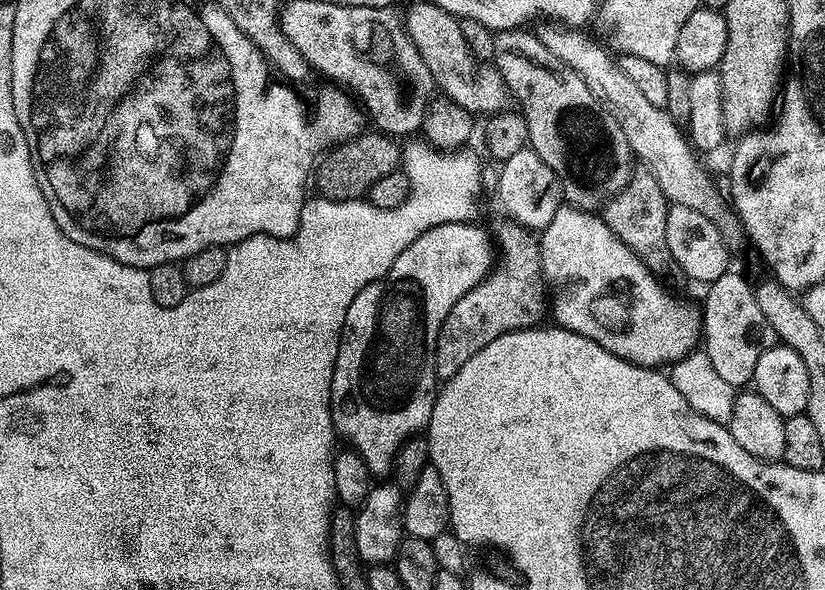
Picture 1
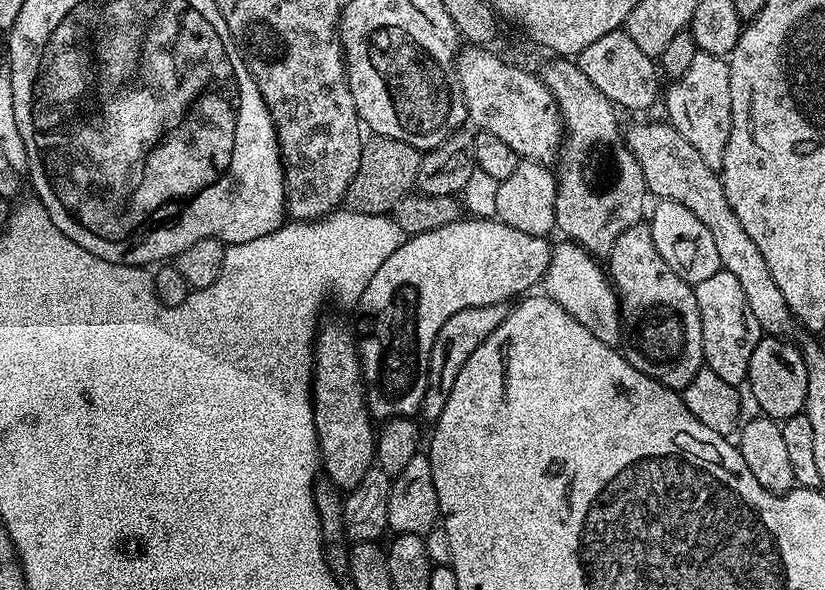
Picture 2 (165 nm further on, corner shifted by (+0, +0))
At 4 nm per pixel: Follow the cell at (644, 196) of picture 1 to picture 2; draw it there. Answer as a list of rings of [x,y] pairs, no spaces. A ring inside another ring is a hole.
[[[641,222],[630,226],[614,242],[610,254],[606,257],[606,271],[616,289],[620,301],[620,335],[622,337],[622,355],[634,370],[654,378],[659,384],[668,388],[683,390],[692,381],[694,374],[705,367],[702,350],[702,318],[698,314],[698,298],[693,285],[688,284],[670,266],[666,266],[666,258],[658,254],[658,246],[654,246],[651,227]]]

